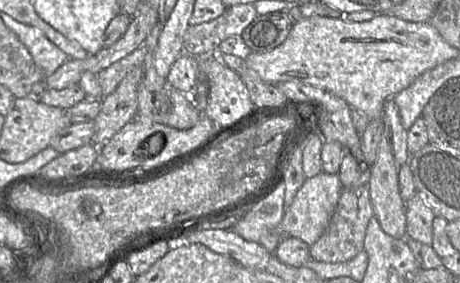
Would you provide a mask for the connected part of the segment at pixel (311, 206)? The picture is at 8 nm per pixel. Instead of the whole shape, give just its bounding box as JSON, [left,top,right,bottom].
[279,172,342,246]

